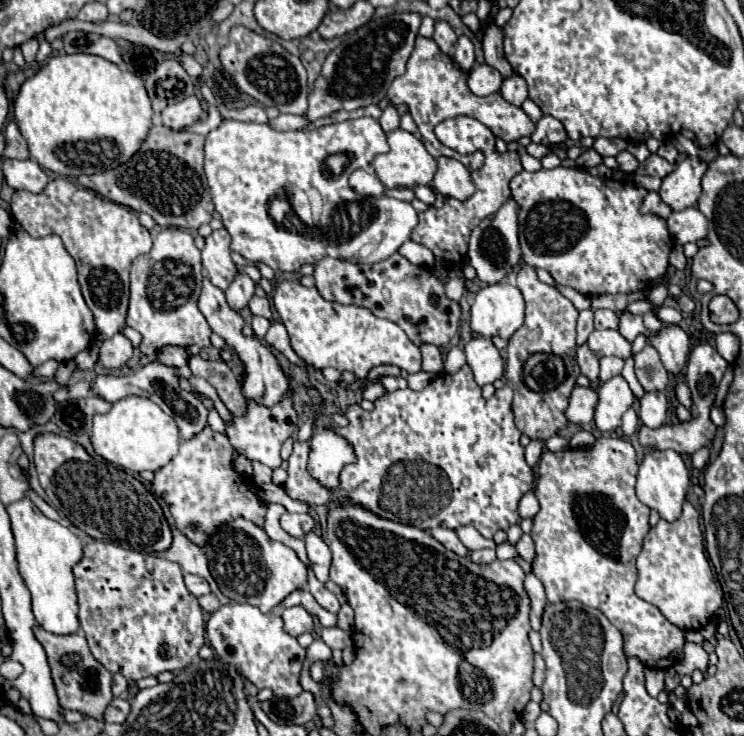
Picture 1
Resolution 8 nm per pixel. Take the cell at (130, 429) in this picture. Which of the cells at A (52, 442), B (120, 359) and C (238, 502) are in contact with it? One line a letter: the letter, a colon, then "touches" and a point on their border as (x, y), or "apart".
A: touches (116, 465)
B: apart
C: touches (171, 458)

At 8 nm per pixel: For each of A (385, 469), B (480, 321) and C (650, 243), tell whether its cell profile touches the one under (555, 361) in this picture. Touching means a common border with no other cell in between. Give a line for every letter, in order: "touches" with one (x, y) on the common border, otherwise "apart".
A: touches (511, 408)
B: touches (524, 310)
C: touches (529, 265)

